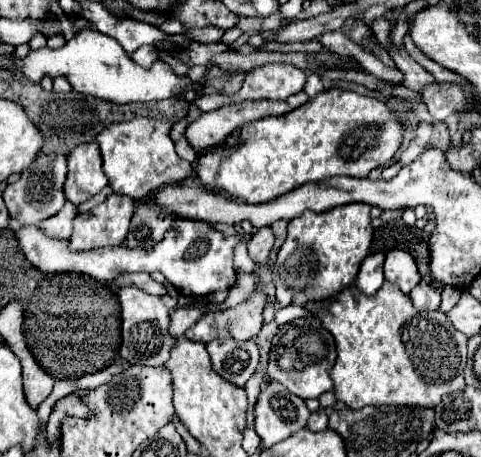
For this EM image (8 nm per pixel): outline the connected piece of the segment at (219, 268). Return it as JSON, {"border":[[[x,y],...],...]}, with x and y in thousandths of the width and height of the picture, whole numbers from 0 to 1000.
{"border":[[[370,479],[366,497],[320,540],[320,545],[266,545],[249,540],[212,540],[195,549],[150,549],[141,545],[141,527],[112,527],[100,523],[79,497],[50,492],[37,505],[37,532],[46,532],[46,549],[71,584],[96,597],[121,593],[162,593],[179,597],[212,619],[229,619],[237,606],[254,597],[320,597],[333,593],[345,615],[353,615],[370,641],[391,650],[432,650],[441,641],[478,641],[491,619],[491,589],[486,589],[486,545],[491,536],[511,523],[520,527],[520,510],[486,510],[466,514],[457,505],[437,501],[420,484],[391,484]]]}

